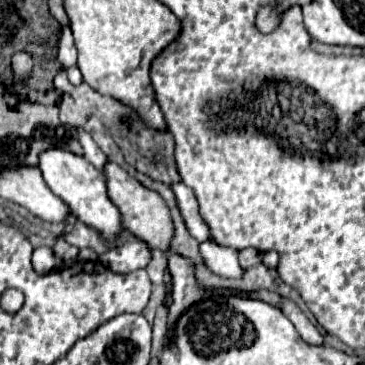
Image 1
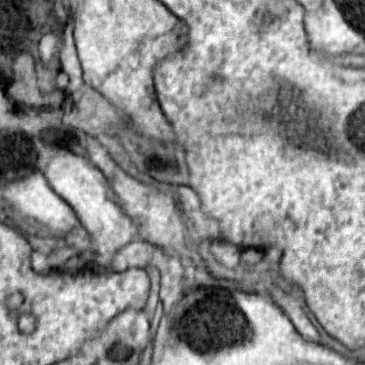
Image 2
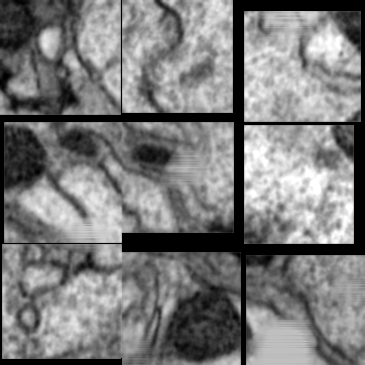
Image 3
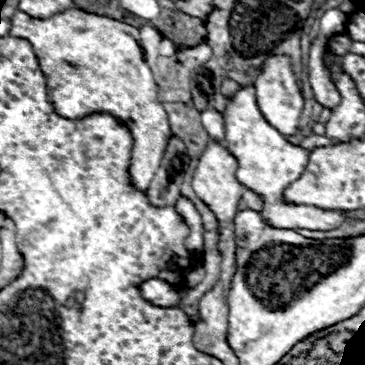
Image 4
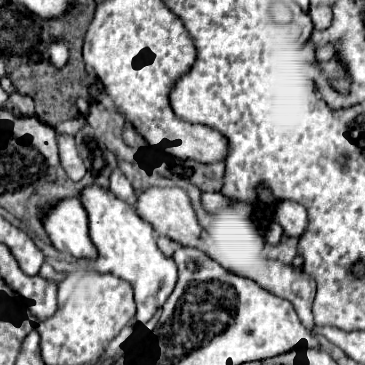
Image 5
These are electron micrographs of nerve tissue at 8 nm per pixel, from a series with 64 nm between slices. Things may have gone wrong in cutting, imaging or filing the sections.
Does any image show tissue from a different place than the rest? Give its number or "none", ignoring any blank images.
none

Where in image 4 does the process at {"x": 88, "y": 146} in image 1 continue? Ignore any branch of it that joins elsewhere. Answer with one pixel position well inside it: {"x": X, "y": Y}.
{"x": 212, "y": 122}

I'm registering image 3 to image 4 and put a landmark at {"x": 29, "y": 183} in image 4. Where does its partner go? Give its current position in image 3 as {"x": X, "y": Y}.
{"x": 262, "y": 65}

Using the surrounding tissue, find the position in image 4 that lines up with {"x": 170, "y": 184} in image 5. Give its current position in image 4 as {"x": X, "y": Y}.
{"x": 190, "y": 173}

